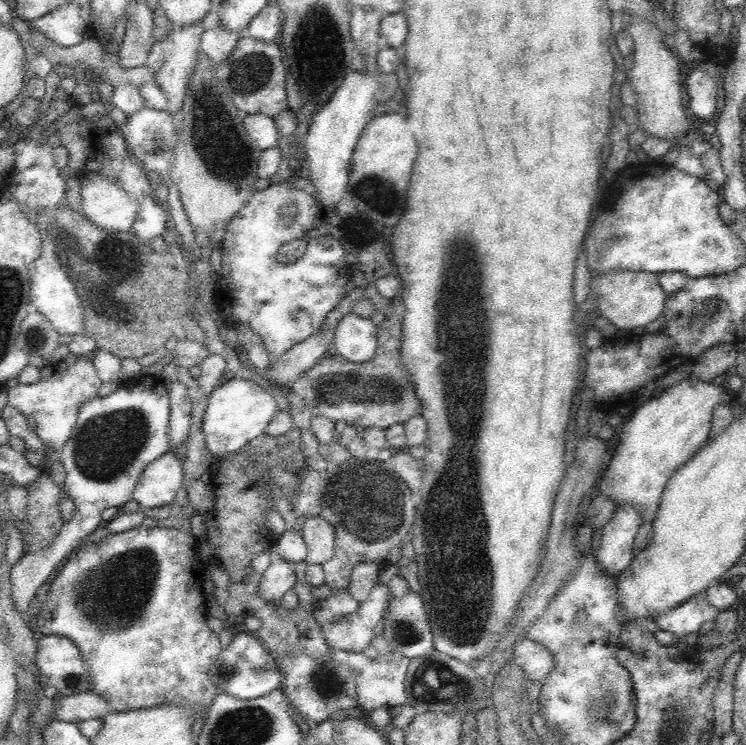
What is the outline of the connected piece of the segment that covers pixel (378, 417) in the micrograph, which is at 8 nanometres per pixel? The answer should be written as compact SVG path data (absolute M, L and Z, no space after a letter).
M401 293L391 299L391 307L386 312L384 321L377 326L378 348L374 358L368 362L352 363L345 360L342 356L333 354L329 351L316 360L316 364L305 372L303 376L290 387L301 397L302 400L310 407L313 416L326 416L333 421L344 420L346 424L353 424L357 428L378 427L387 429L393 424L403 424L412 416L421 414L420 401L416 397L416 387L408 371L402 365L400 359L400 350L402 344L402 322L405 314L405 306Z

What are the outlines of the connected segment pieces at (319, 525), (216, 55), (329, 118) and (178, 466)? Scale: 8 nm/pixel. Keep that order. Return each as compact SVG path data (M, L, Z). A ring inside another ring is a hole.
M322 515L308 517L300 532L307 546L305 561L308 564L322 565L332 558L335 549L334 527Z
M221 24L217 25L201 34L199 52L203 52L213 64L218 65L232 54L232 50L242 37L244 37L242 32L240 34L230 32Z
M350 70L328 104L318 111L302 140L305 162L310 170L308 179L316 186L315 193L321 210L322 206L336 208L347 192L352 155L362 129L372 120L369 112L378 104L375 97L378 88L379 80L371 72Z
M172 451L166 452L140 474L132 498L143 510L170 504L183 480L182 461Z

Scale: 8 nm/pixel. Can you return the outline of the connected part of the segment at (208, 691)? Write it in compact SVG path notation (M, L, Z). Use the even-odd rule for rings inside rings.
M178 524L166 528L155 526L154 528L145 528L145 530L141 525L138 525L118 534L108 533L98 543L86 545L85 541L82 541L75 552L68 556L68 561L64 564L63 569L54 577L52 584L50 584L50 590L43 600L44 604L42 604L33 624L38 634L56 635L72 640L83 656L84 664L88 669L91 691L107 702L110 711L128 712L144 708L162 708L162 706L172 706L173 704L176 708L183 710L189 721L193 723L196 718L206 714L214 697L219 693L216 685L211 681L209 670L212 661L222 650L222 646L218 639L218 633L212 631L206 623L209 618L209 607L202 588L204 571L203 564L198 558L197 539L193 535L180 531Z

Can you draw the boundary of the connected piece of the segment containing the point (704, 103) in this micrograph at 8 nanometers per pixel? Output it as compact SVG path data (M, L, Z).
M704 60L702 66L699 65L689 73L686 80L686 92L690 97L688 108L694 116L707 120L716 112L716 92L718 92L718 84L720 84L718 78L721 76L722 68L721 64L716 65L714 62Z

